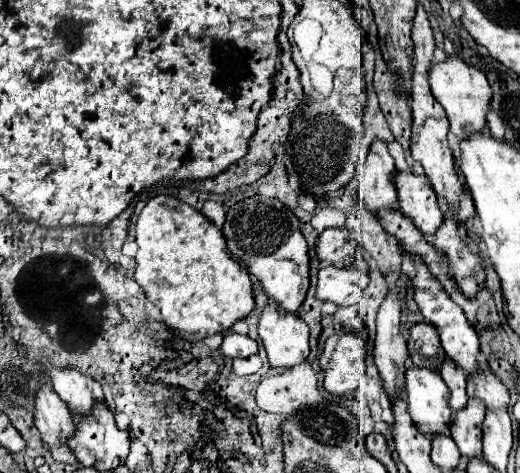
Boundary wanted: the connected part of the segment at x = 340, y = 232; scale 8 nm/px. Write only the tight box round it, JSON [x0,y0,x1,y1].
[316,228,356,268]

